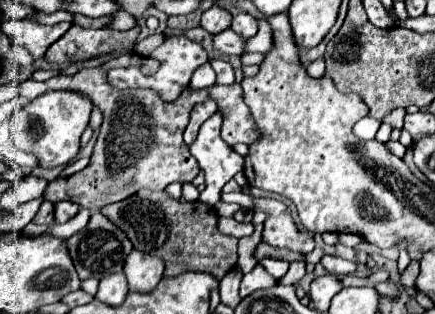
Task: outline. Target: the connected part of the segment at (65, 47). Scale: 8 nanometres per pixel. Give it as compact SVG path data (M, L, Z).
M73 25L65 37L55 41L45 55L51 63L67 63L67 61L83 61L97 55L113 53L131 47L137 41L139 25L129 31L117 31L111 27L105 29L85 29Z

